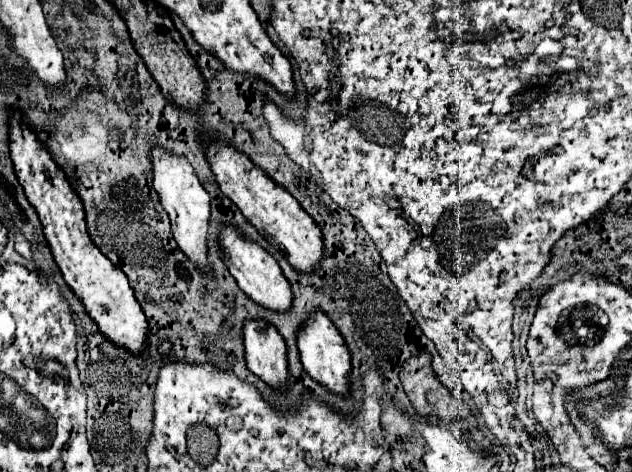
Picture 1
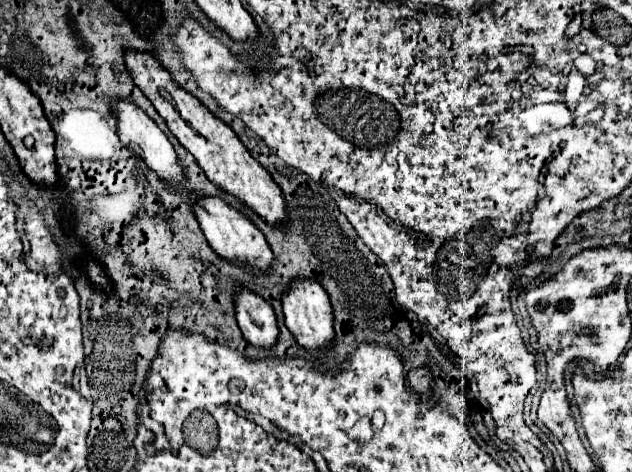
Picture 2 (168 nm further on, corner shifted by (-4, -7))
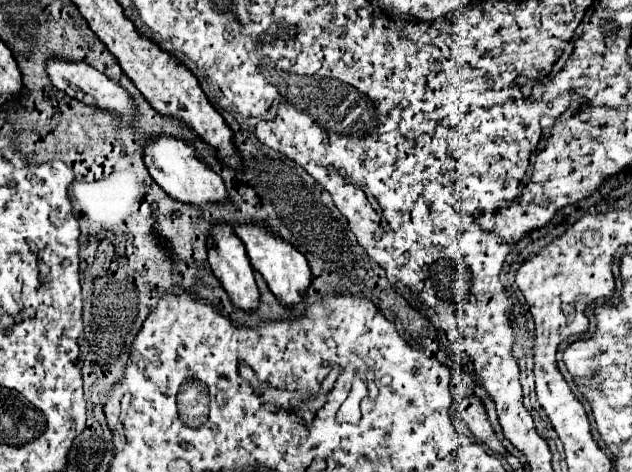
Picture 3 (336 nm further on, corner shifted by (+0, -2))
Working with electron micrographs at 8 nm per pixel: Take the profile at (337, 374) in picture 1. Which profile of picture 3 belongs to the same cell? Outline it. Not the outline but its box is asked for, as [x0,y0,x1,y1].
[236,226,312,308]

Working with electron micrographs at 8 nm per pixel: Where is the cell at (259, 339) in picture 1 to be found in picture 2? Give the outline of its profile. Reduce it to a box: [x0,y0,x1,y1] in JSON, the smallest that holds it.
[234,287,278,347]

